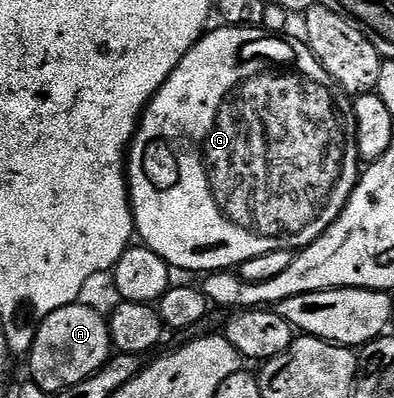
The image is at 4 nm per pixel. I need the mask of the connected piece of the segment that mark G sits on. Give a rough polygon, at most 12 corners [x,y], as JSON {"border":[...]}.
{"border":[[221,25],[144,108],[139,241],[299,252],[362,173],[303,41]]}

